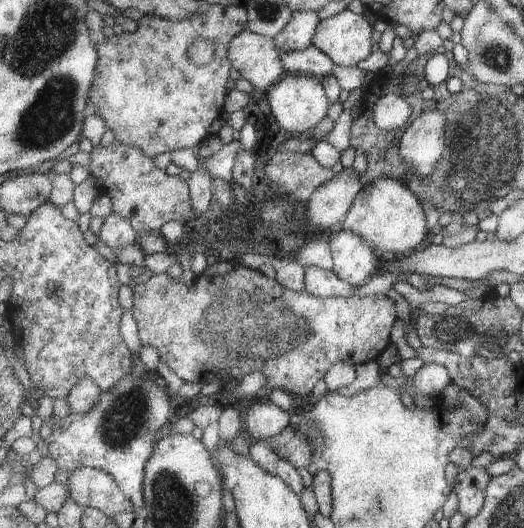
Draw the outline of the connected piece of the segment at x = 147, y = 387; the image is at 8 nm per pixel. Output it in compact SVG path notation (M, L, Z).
M129 372L111 391L103 391L99 403L89 413L71 412L67 417L55 419L51 424L52 432L45 443L49 450L49 457L59 465L59 469L72 473L82 467L102 469L110 473L122 487L123 493L133 502L136 510L142 512L145 506L144 481L146 465L155 453L155 445L162 433L168 430L177 417L170 391L163 389L151 377L139 377Z

